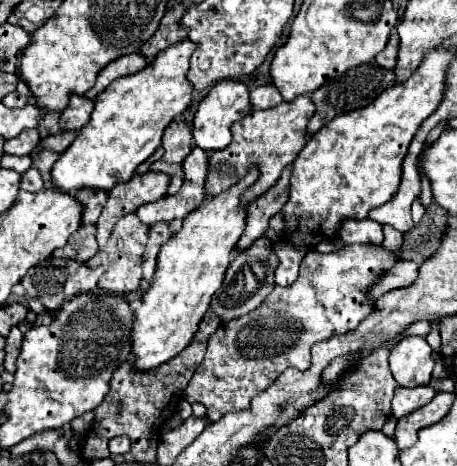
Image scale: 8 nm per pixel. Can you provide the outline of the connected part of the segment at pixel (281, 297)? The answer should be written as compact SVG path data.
M345 245L331 253L307 253L301 263L299 279L293 285L275 285L275 289L267 295L259 309L223 323L211 335L205 359L197 367L193 379L185 389L185 399L189 403L203 403L207 407L207 417L211 421L221 419L229 411L247 409L251 397L265 391L287 367L307 369L309 351L315 343L325 341L333 335L345 335L349 331L355 331L357 325L375 309L375 301L367 297L369 287L375 285L379 277L385 271L389 271L399 259L401 251L387 251L383 245Z

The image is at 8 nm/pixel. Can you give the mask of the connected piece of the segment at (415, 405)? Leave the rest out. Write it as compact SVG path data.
M427 385L427 387L415 387L413 391L405 391L401 387L395 389L395 397L393 397L393 417L399 421L405 415L421 409L425 403L429 403L435 397L435 391Z

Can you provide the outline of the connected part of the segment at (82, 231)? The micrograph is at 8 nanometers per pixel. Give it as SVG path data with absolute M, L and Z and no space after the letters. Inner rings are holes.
M81 225L77 229L75 235L71 235L71 245L77 243L77 251L75 251L75 257L79 263L85 263L87 259L91 259L95 253L97 253L97 239L95 239L95 233L97 233L97 227L95 225Z

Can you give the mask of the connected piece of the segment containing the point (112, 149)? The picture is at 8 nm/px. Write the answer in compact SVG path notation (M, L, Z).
M181 39L167 47L145 69L117 79L97 99L89 123L79 131L75 143L53 165L53 187L61 191L77 191L81 187L113 189L117 183L129 181L135 169L161 147L163 131L175 115L183 113L193 99L193 85L187 81L189 57L197 43Z

